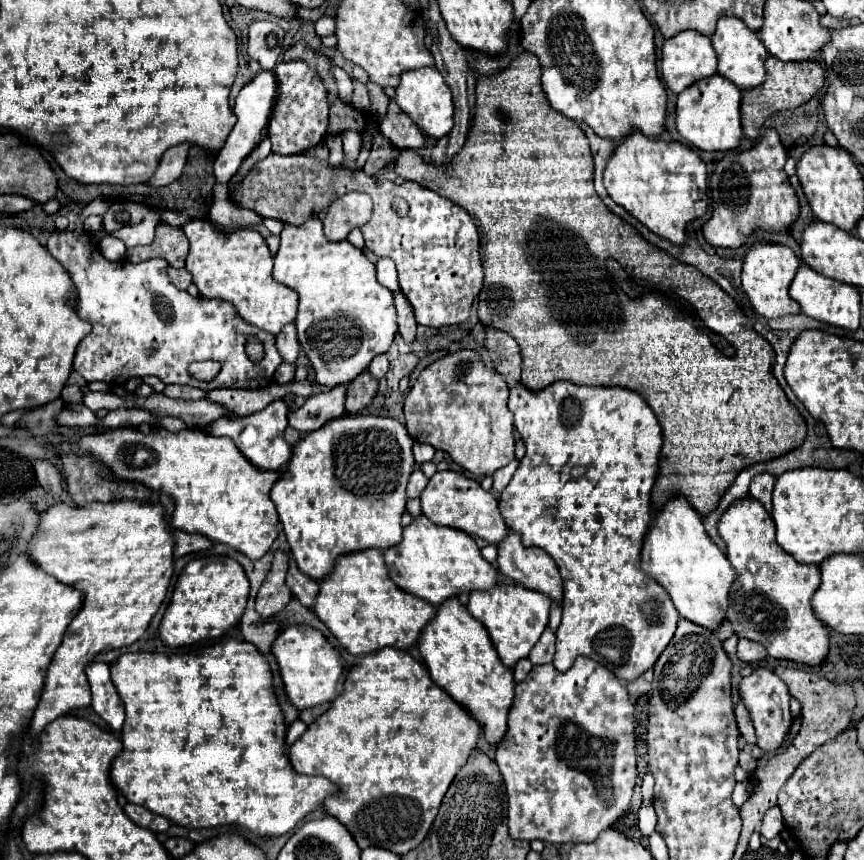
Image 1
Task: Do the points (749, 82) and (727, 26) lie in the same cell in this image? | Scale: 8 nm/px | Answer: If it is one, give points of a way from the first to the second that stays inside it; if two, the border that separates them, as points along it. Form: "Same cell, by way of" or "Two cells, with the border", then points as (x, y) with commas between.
Same cell, by way of (735, 53)

